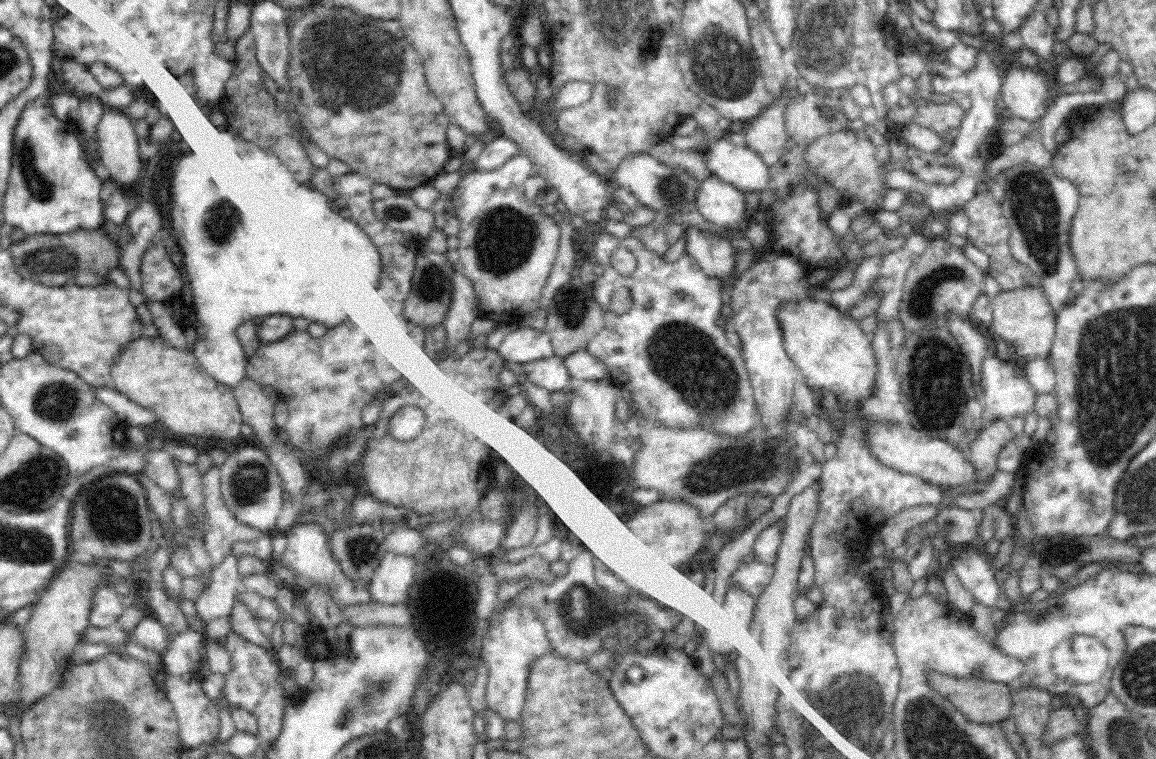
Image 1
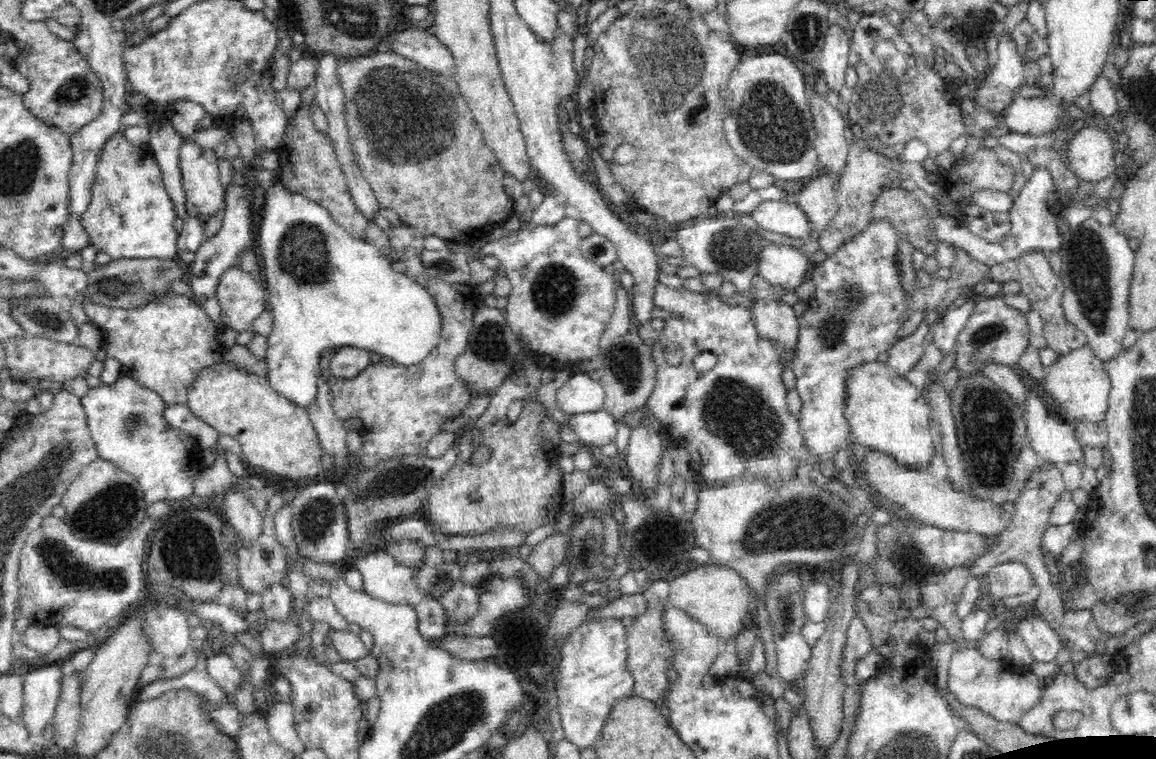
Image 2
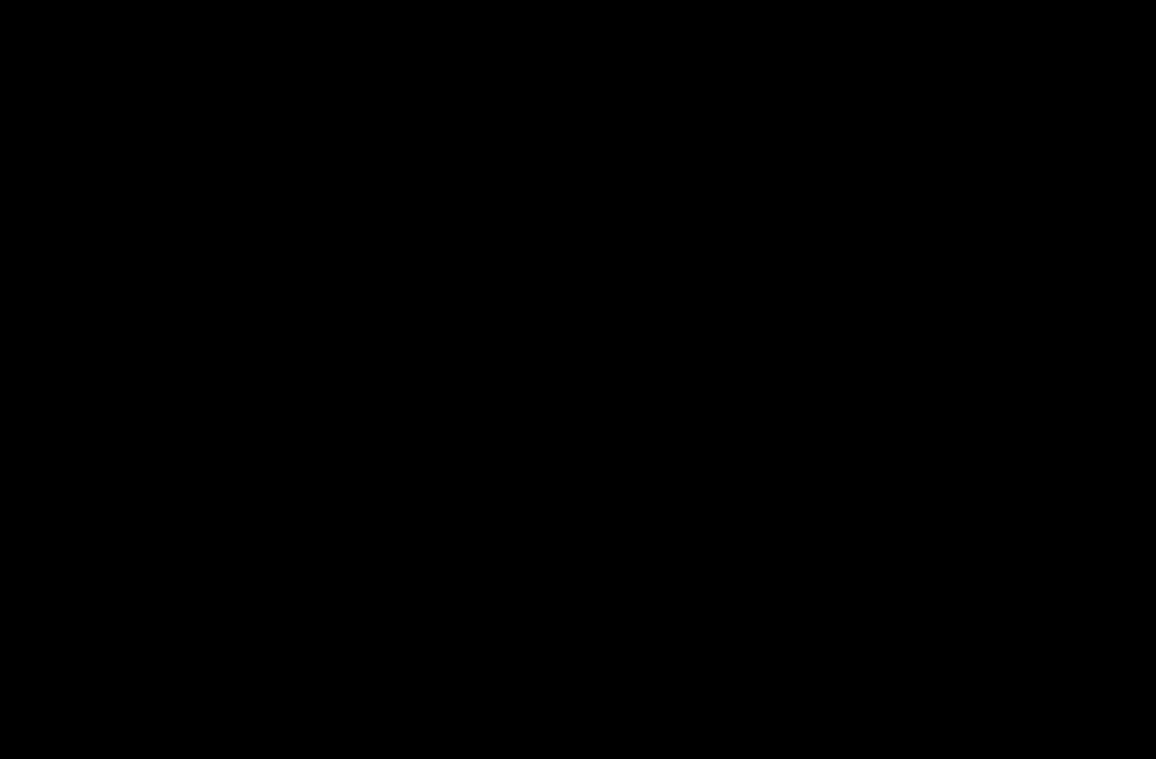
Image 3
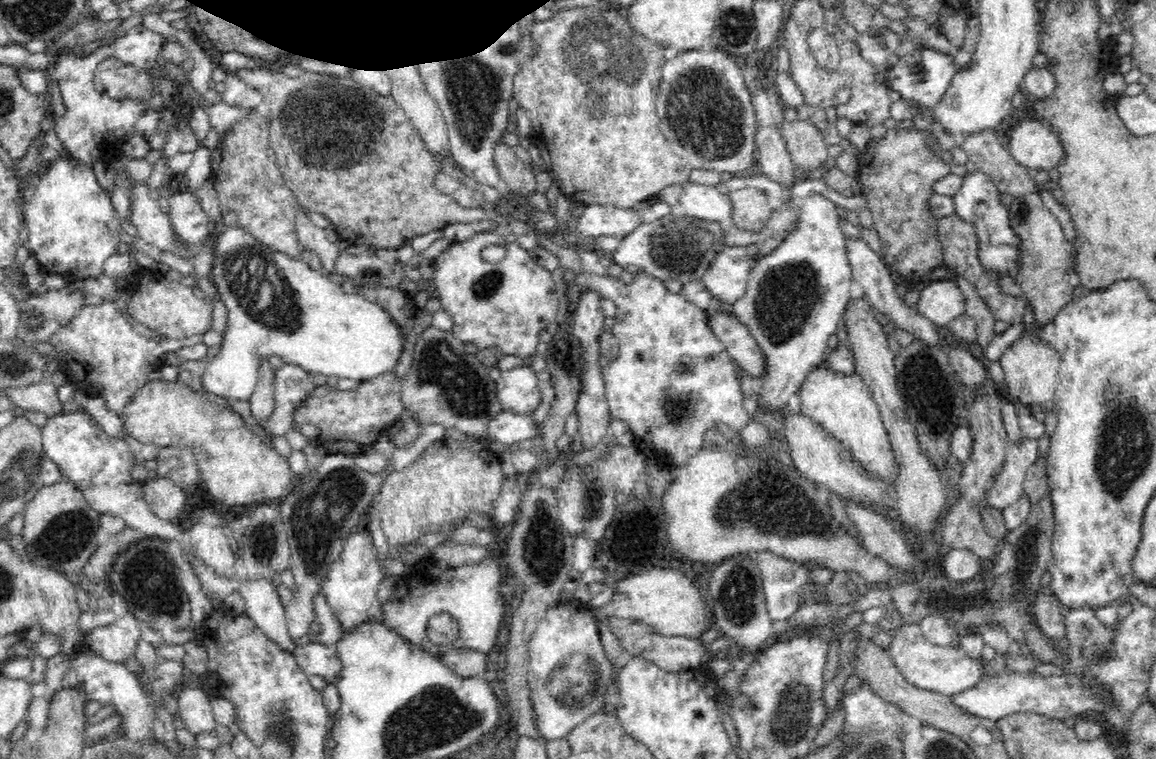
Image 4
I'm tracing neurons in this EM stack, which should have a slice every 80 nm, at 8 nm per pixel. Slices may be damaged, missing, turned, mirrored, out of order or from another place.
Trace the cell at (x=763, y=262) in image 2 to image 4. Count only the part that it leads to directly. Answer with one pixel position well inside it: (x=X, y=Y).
(x=726, y=280)

